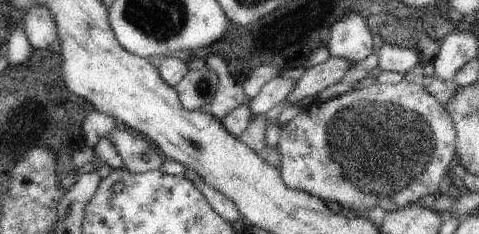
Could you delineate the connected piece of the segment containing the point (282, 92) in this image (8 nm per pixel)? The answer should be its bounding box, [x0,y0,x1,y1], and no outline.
[250,75,297,115]

